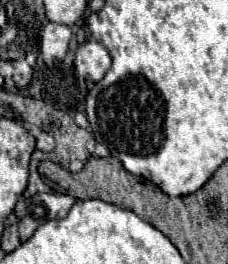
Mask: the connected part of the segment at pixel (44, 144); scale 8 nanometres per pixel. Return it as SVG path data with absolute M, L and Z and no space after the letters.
M39 132L39 136L37 136L37 150L41 150L41 152L53 152L55 150L53 136L47 134L47 132Z

